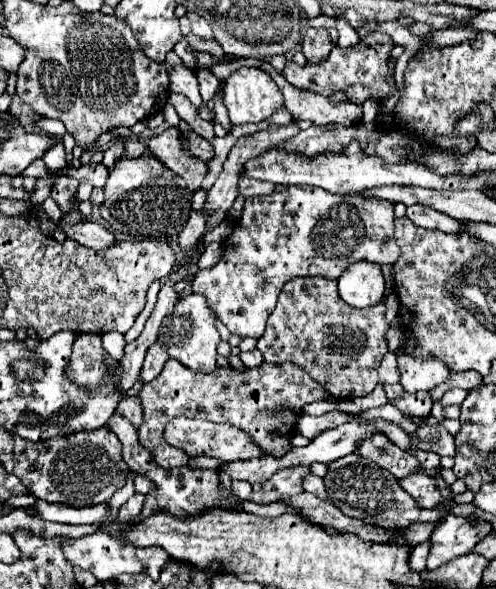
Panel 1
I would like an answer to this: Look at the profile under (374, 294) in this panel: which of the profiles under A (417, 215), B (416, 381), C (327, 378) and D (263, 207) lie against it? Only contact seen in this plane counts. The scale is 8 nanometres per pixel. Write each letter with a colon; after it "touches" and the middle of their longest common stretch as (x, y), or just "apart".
A: apart
B: apart
C: touches (352, 305)
D: touches (355, 262)

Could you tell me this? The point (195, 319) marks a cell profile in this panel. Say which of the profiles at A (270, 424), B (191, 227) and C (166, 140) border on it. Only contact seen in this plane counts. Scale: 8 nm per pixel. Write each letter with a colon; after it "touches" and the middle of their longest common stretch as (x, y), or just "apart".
A: touches (192, 369)
B: apart
C: apart

